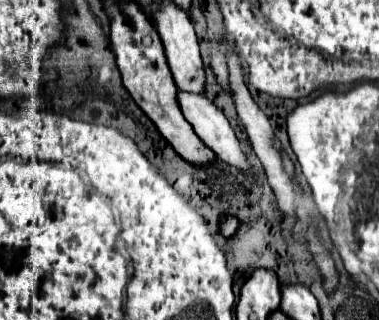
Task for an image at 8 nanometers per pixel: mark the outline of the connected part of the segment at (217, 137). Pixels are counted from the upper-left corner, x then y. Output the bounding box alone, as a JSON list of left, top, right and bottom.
[178,89,252,173]

